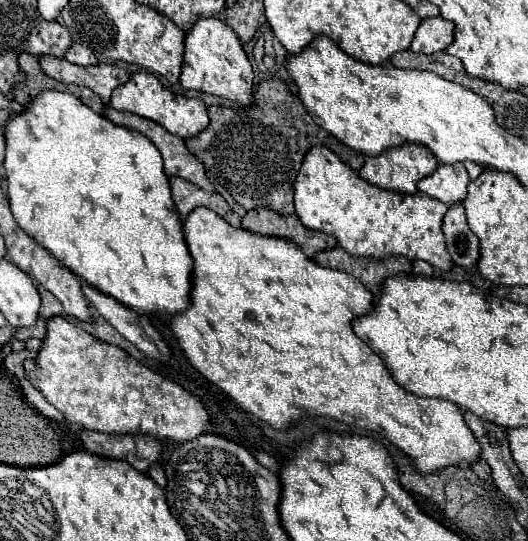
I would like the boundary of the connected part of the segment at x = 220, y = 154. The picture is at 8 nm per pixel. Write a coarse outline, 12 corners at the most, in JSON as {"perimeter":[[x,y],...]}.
{"perimeter":[[280,80],[250,108],[210,106],[186,138],[246,210],[294,214],[304,154],[364,156],[318,128]]}

